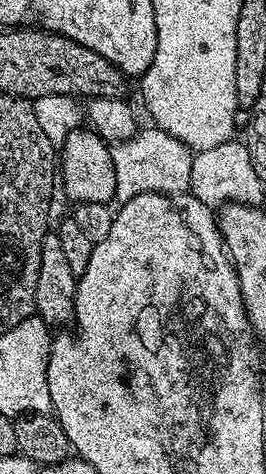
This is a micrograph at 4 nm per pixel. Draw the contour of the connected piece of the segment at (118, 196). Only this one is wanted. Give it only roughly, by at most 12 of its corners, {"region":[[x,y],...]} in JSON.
{"region":[[140,128],[112,148],[114,200],[190,190],[193,151]]}

